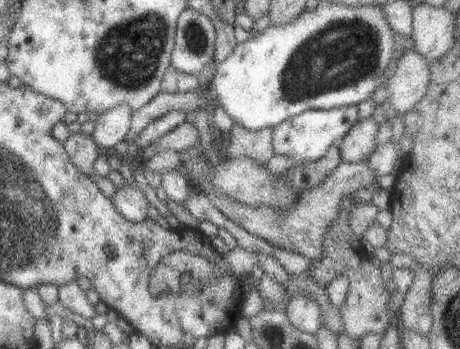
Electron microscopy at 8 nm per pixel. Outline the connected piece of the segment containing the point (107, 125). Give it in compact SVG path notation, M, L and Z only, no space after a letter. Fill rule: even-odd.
M118 105L98 115L90 134L97 148L111 152L112 146L123 140L127 128L130 127L130 118L132 111L126 105Z

